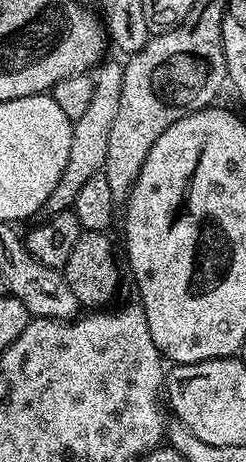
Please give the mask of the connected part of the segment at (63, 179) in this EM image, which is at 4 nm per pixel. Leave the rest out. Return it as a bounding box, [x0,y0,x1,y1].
[45,58,124,213]

